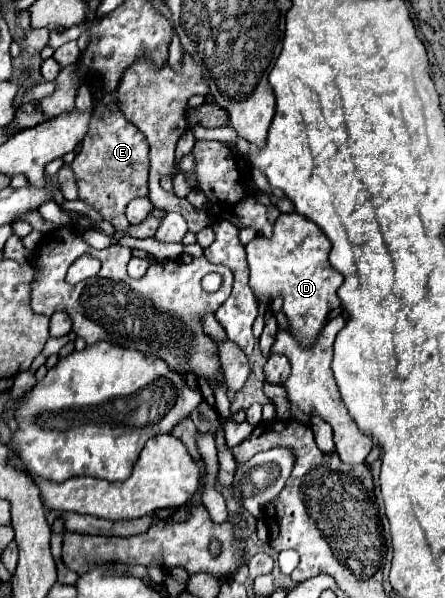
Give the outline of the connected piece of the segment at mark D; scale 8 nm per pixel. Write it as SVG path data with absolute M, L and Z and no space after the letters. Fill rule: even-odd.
M299 213L281 215L273 225L273 237L255 237L247 247L247 263L251 269L249 285L257 297L283 297L283 313L289 321L287 331L303 345L311 347L327 323L327 315L341 305L337 289L341 273L329 263L331 243L325 233Z

